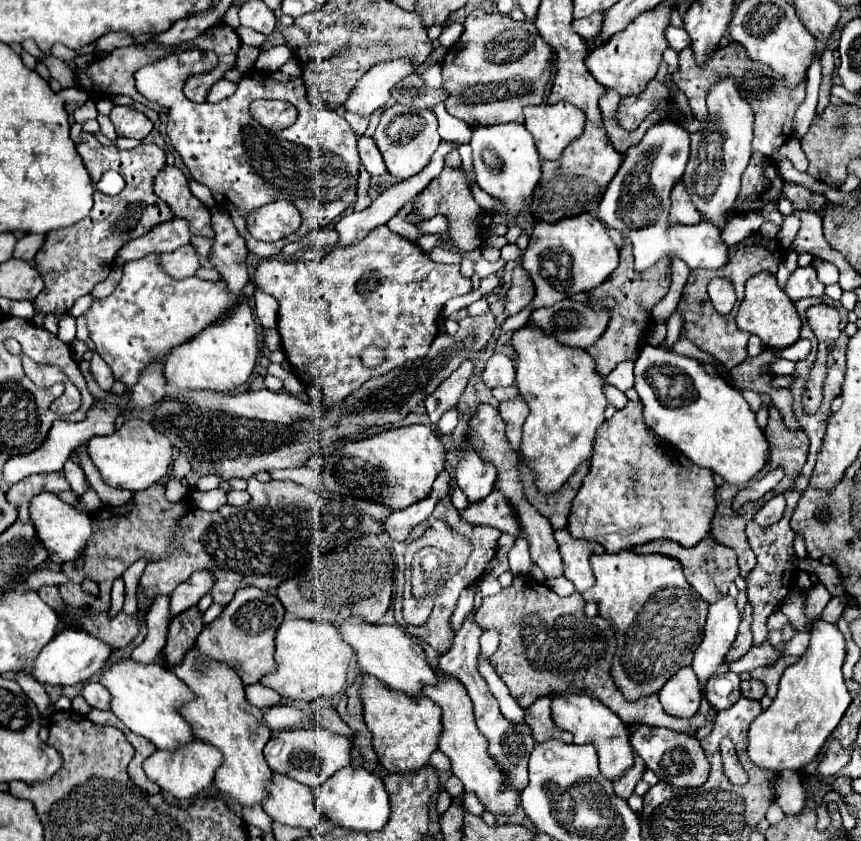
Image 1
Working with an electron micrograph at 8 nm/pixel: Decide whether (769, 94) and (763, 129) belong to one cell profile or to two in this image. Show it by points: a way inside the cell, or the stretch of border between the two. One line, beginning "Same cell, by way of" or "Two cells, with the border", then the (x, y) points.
Same cell, by way of (769, 111)

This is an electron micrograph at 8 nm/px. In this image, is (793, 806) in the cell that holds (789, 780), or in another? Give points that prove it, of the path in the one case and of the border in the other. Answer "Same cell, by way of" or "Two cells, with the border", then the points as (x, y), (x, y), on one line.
Same cell, by way of (790, 793)

